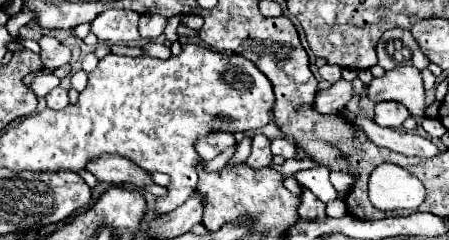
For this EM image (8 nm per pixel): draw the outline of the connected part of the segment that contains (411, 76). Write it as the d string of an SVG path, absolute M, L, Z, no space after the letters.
M395 67L383 77L373 77L367 85L367 97L373 103L399 101L413 117L425 117L425 89L421 81L421 71L415 67Z

